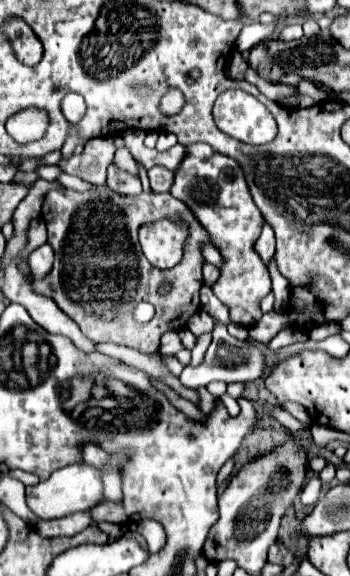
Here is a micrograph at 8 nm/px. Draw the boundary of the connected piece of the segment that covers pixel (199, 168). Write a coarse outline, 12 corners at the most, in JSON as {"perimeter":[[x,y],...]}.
{"perimeter":[[188,144],[170,194],[224,258],[212,284],[230,322],[272,290],[254,248],[264,218],[242,170]]}

